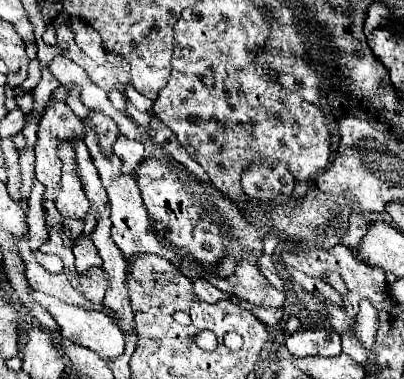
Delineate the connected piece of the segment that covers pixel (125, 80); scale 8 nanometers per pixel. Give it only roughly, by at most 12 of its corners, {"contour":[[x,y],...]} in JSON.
{"contour":[[105,50],[105,64],[89,76],[105,92],[131,82],[125,58]]}

